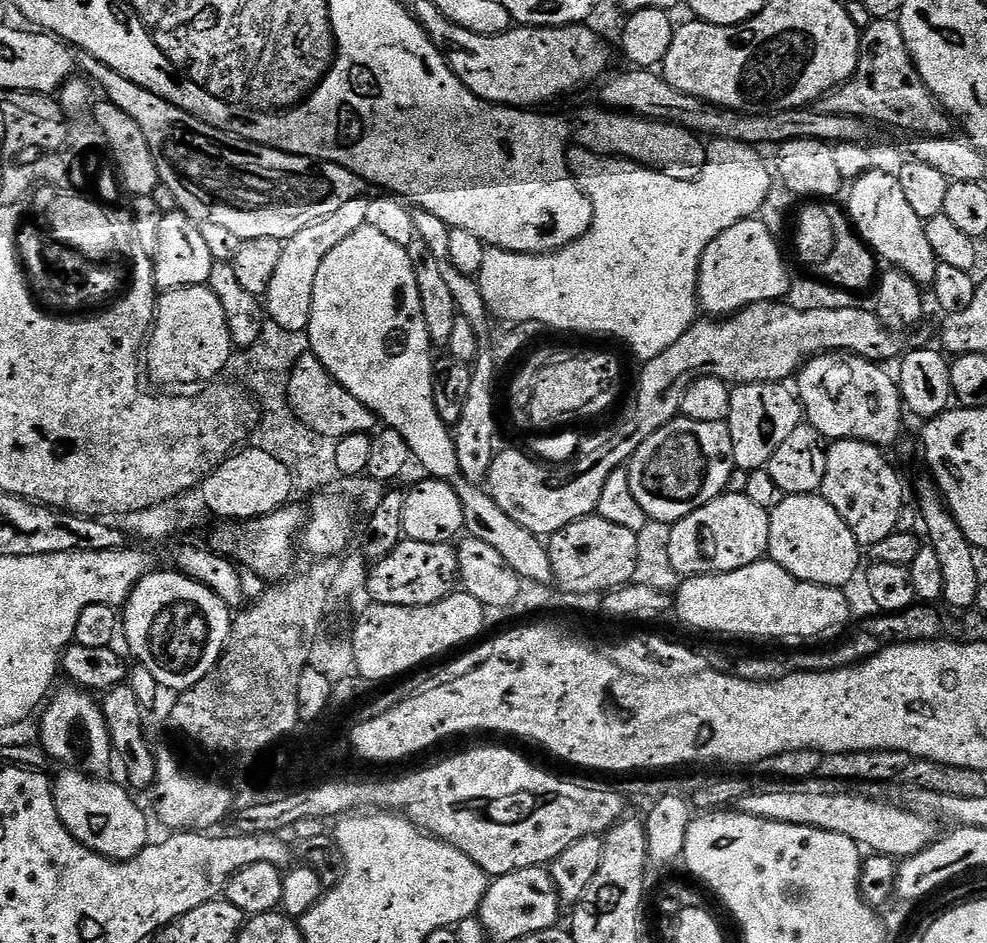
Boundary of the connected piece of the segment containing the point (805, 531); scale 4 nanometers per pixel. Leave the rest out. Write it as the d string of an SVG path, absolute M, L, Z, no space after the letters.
M785 495L770 512L768 556L794 578L827 588L843 589L860 568L862 546L838 510L823 495Z

